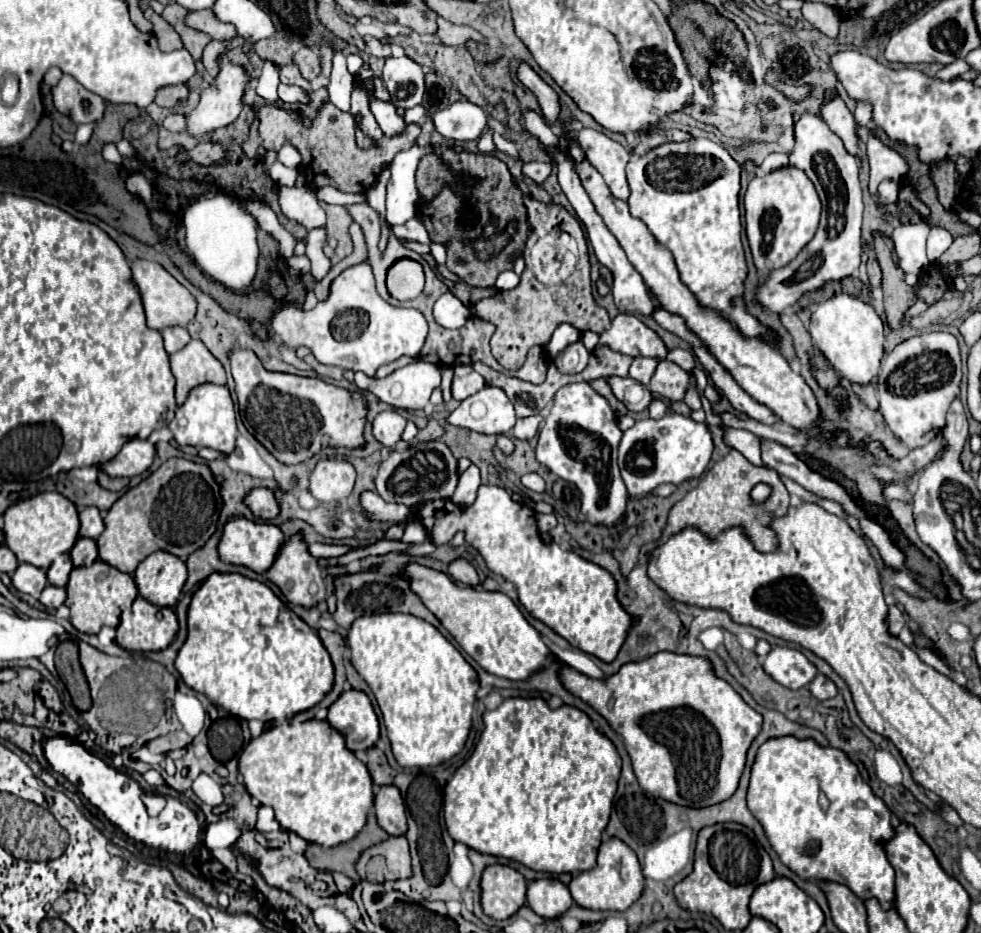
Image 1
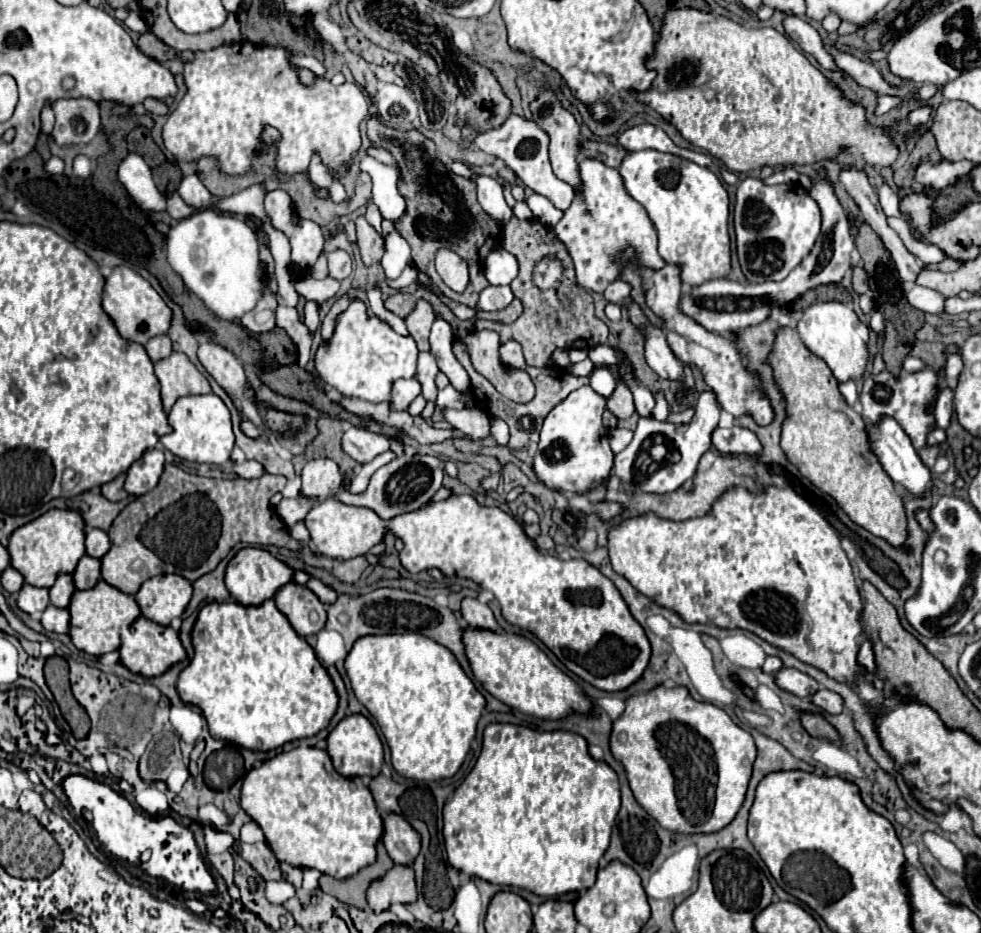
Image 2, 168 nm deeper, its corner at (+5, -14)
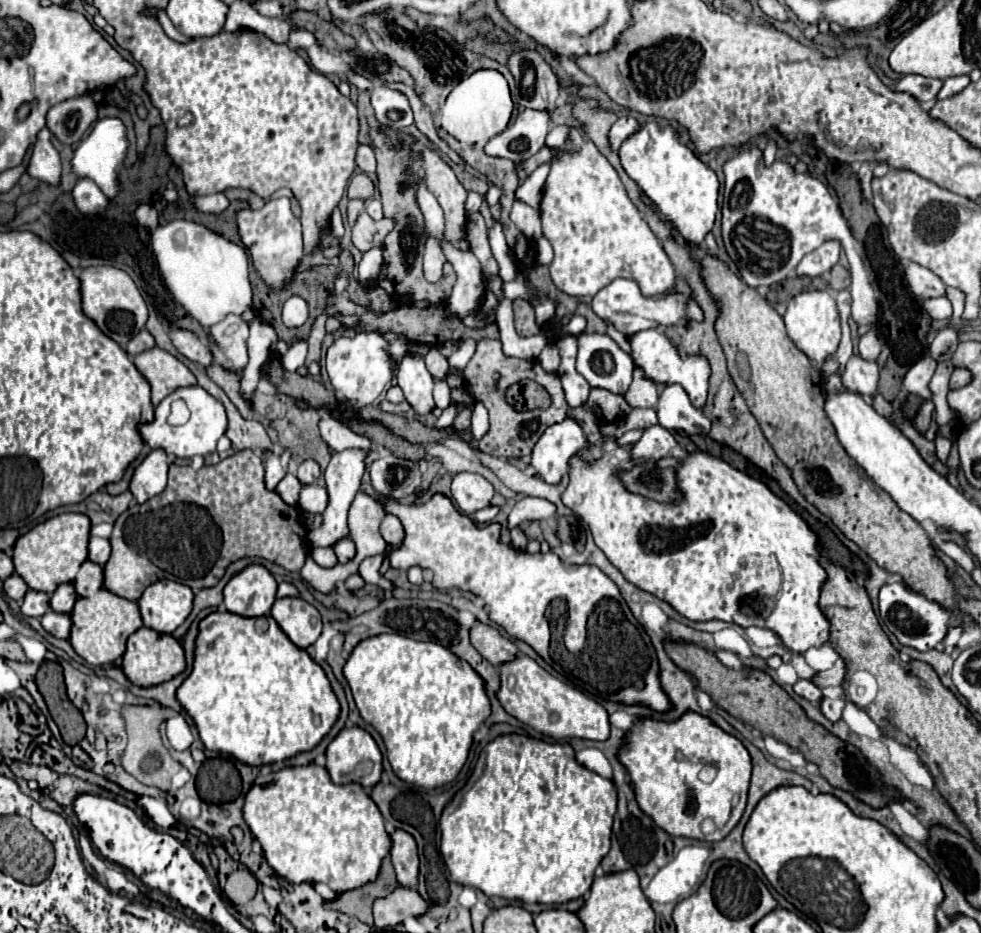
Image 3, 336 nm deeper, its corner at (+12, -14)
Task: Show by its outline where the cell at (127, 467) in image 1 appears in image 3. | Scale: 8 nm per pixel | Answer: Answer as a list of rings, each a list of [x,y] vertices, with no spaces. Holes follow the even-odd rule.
[[[152,450],[142,464],[134,470],[130,492],[138,500],[138,504],[158,496],[166,488],[166,474],[168,474],[168,456],[164,450]]]

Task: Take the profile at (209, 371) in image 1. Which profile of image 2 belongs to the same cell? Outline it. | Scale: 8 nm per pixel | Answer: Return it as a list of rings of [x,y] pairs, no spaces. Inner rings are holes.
[[[173,352],[171,356],[155,362],[155,376],[161,382],[165,412],[169,412],[181,396],[211,394],[209,380],[181,352]]]

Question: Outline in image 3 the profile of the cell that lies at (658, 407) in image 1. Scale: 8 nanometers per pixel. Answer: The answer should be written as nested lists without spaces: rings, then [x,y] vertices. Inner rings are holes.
[[[582,332],[578,336],[578,356],[576,356],[576,372],[582,374],[592,388],[604,388],[612,394],[624,396],[632,382],[632,358],[624,352],[610,336],[598,332]]]

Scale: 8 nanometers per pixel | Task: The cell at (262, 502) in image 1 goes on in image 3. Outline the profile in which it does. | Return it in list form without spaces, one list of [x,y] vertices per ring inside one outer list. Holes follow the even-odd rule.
[[[240,450],[204,470],[172,464],[166,490],[116,520],[104,584],[112,594],[138,602],[146,586],[162,578],[184,582],[194,592],[216,586],[226,568],[240,558],[266,558],[288,572],[300,572],[310,550],[306,534],[302,512],[266,490],[264,464],[256,452]]]

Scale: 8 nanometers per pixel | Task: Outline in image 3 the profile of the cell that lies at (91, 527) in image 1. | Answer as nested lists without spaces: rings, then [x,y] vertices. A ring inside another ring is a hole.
[[[92,536],[90,538],[90,544],[88,544],[88,552],[90,552],[90,560],[104,566],[110,558],[110,542],[104,540],[104,538],[98,538],[98,536]]]

